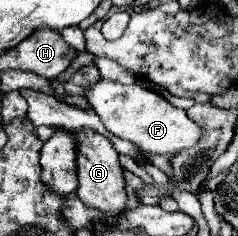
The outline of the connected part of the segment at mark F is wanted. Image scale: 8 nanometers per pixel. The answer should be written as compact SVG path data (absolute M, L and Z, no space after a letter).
M98 80L84 92L86 100L100 116L104 126L118 138L130 140L146 152L172 156L184 148L190 148L200 140L202 132L198 124L188 120L184 110L174 108L166 98L140 84L120 84L114 80Z

